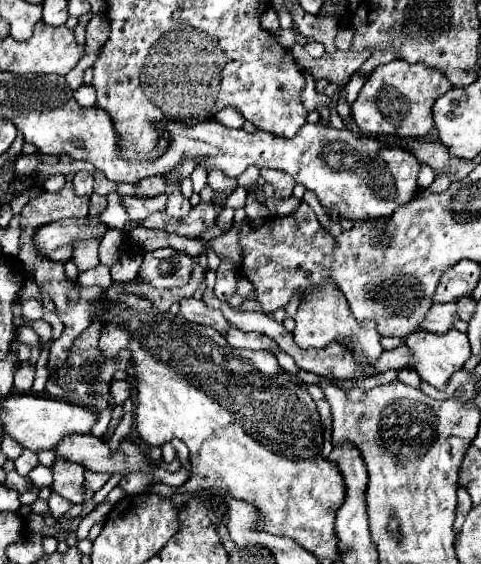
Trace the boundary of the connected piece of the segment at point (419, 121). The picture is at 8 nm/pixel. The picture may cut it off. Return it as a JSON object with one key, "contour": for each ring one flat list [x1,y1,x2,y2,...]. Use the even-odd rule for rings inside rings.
{"contour":[[394,60,390,64,378,66,370,74,356,102,352,104,352,118,368,136,422,138,434,128,432,106,436,98,446,94,450,88,452,86,436,68,432,70,424,64,406,64,404,60]]}

